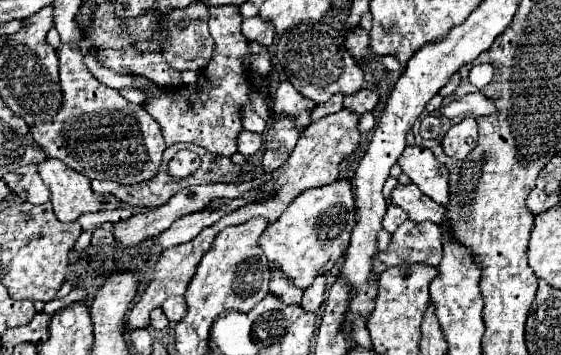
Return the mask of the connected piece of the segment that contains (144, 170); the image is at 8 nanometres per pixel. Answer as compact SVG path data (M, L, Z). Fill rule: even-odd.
M61 44L57 48L57 56L63 106L51 122L31 126L31 134L41 150L87 178L113 180L119 184L151 180L161 166L163 152L167 148L159 124L143 106L131 104L117 90L99 84L85 68L83 54L77 44Z

